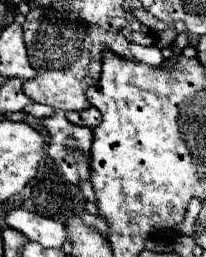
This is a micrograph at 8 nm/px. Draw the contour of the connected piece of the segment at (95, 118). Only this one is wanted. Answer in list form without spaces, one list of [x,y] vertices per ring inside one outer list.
[[[88,107],[80,113],[66,113],[68,121],[74,125],[86,125],[86,127],[96,127],[100,121],[100,111],[96,107]]]

